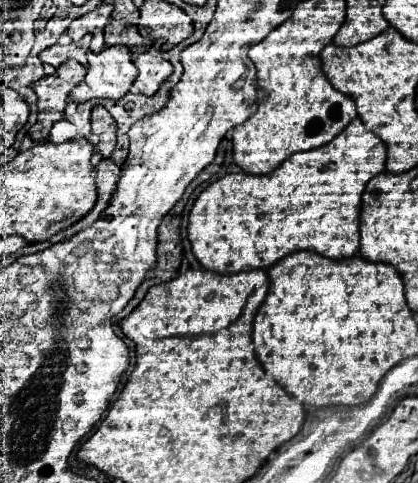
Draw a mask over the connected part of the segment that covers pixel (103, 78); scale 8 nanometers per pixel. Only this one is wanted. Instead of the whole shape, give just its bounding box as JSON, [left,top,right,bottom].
[71,47,137,103]

